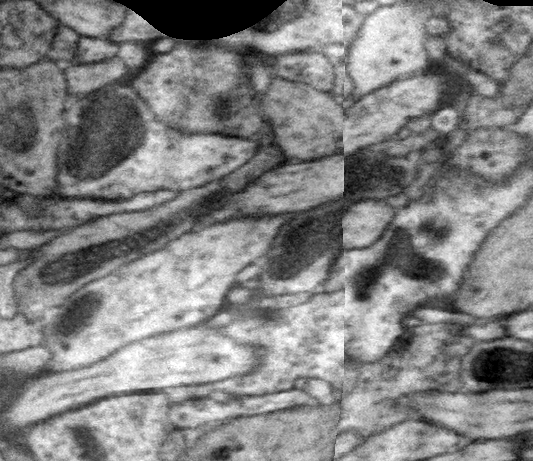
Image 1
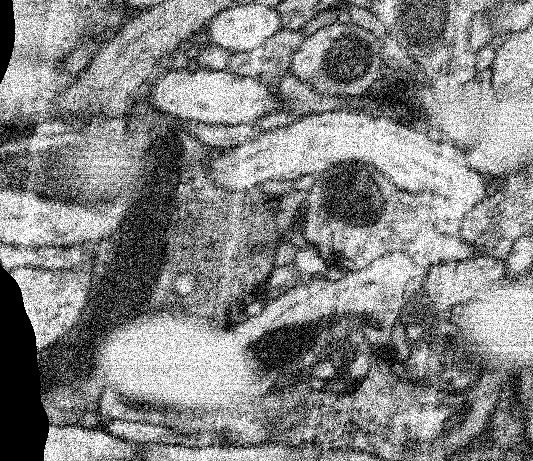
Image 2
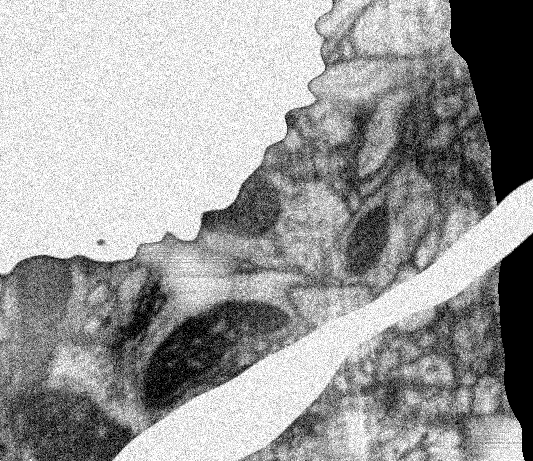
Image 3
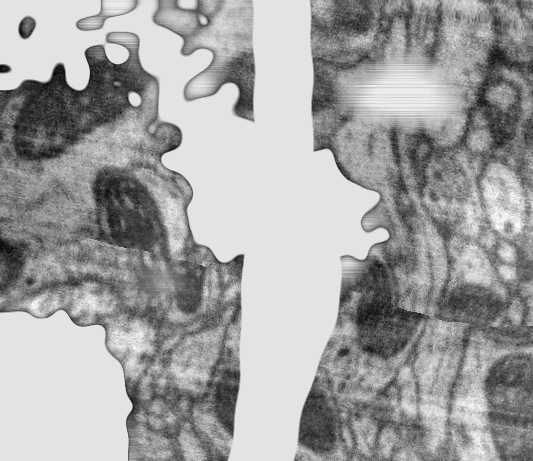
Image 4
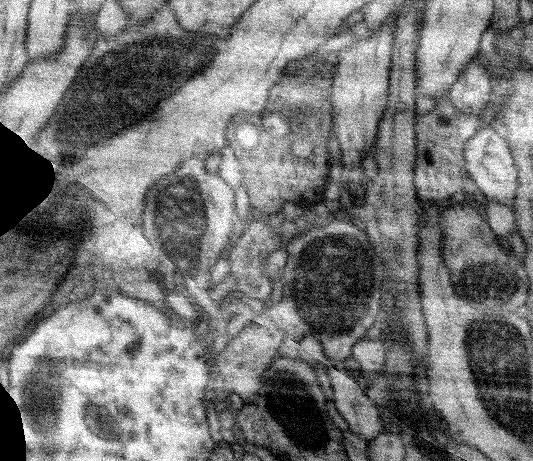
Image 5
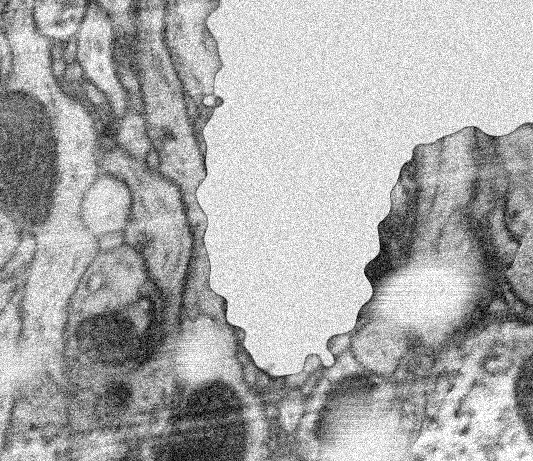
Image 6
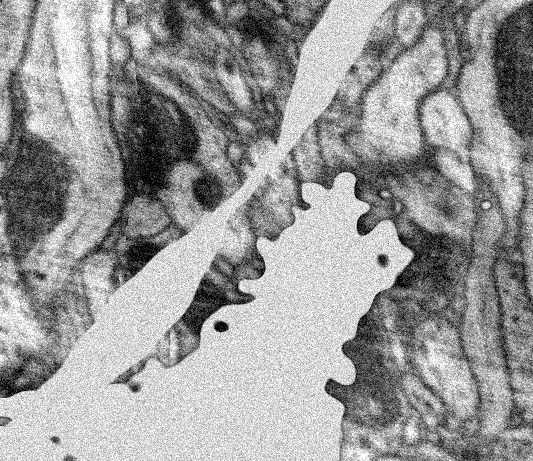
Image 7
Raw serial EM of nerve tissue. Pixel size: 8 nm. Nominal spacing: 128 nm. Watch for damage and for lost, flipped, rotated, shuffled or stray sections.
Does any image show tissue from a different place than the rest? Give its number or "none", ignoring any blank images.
1

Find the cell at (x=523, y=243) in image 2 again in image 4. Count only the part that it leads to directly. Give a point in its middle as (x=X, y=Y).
(x=194, y=453)

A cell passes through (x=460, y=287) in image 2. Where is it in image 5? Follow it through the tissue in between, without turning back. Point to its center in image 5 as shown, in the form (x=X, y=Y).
(x=246, y=357)

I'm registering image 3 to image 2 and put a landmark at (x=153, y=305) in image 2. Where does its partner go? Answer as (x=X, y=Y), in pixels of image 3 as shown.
(x=63, y=354)

